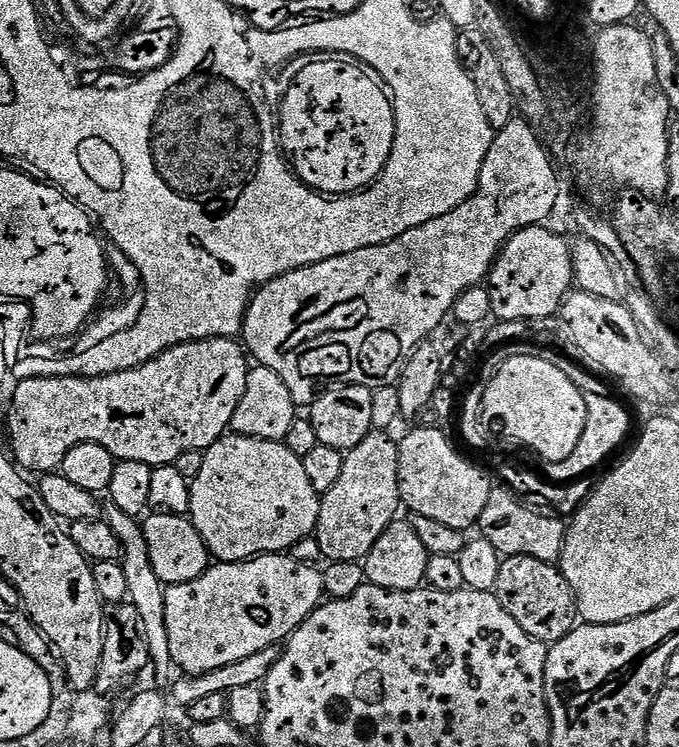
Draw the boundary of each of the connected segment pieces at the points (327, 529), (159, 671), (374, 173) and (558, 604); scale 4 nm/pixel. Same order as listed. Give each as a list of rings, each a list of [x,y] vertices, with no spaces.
[[[373,430],[346,453],[338,482],[320,496],[320,513],[314,535],[325,561],[367,561],[370,550],[374,550],[374,542],[378,542],[397,519],[396,511],[402,508],[398,482],[399,453],[399,443],[380,430]]]
[[[113,505],[107,507],[106,519],[111,529],[118,534],[120,545],[123,547],[122,563],[126,570],[128,597],[145,623],[152,672],[154,670],[157,682],[155,685],[164,690],[169,689],[176,683],[180,670],[177,661],[175,664],[172,658],[174,649],[170,646],[169,634],[166,633],[165,587],[154,572],[153,563],[150,562],[149,546],[146,543],[143,525],[135,517],[123,514],[122,510]]]
[[[320,58],[314,64],[308,64],[296,76],[296,84],[292,84],[288,88],[288,93],[284,96],[284,102],[281,108],[278,108],[278,135],[282,143],[283,151],[286,153],[287,159],[290,161],[290,167],[293,172],[299,176],[302,183],[307,188],[326,196],[346,196],[353,192],[367,189],[380,177],[384,171],[386,162],[392,153],[392,147],[396,141],[396,113],[394,100],[386,91],[385,85],[371,71],[365,70],[357,63],[345,60],[342,62],[340,58]]]
[[[529,556],[501,559],[494,595],[522,630],[543,644],[557,644],[577,627],[576,596],[556,564],[547,564]]]

